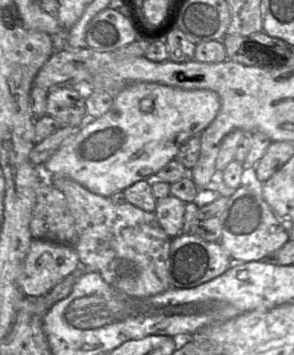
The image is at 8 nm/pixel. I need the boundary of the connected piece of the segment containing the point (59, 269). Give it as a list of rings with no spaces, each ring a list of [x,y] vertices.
[[[33,239],[18,277],[18,286],[25,296],[44,296],[79,266],[74,247]]]

